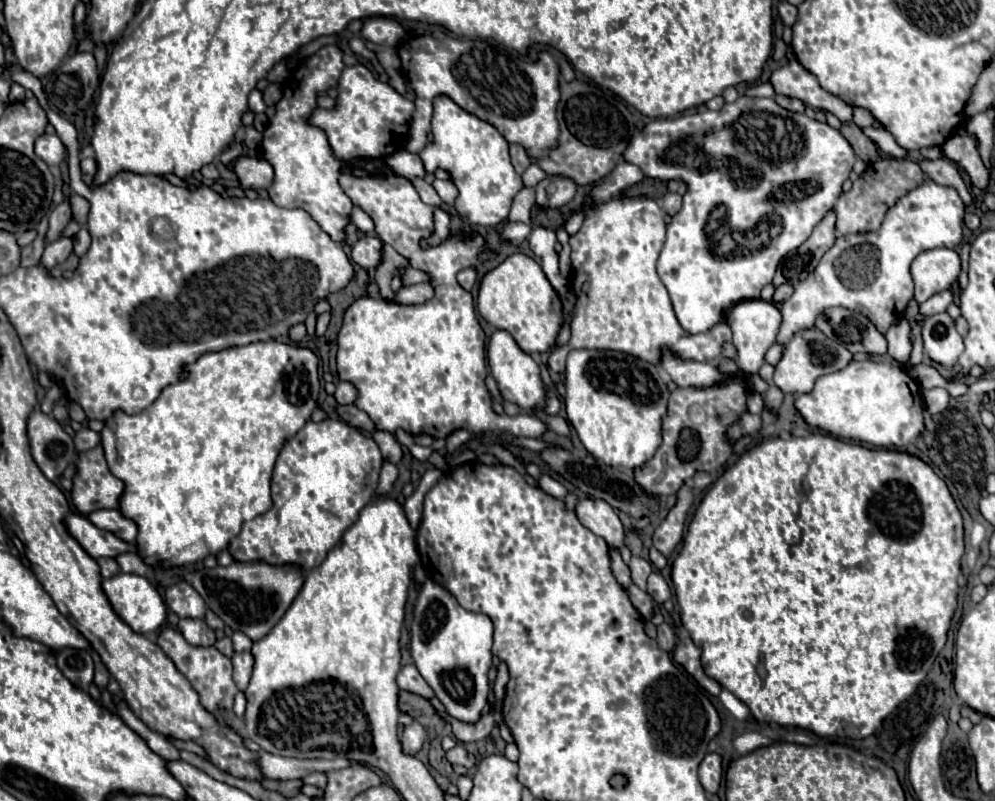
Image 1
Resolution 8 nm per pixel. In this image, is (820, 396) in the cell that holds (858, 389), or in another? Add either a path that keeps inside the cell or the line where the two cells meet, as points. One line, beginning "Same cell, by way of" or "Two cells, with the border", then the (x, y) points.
Same cell, by way of (834, 380)

